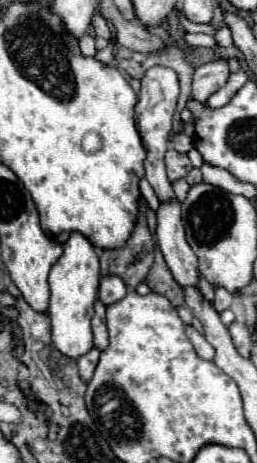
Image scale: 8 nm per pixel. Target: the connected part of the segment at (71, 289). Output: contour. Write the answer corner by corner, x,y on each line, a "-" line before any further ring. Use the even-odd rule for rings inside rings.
72,233
64,243
64,255
50,271
50,307
48,317
52,321
52,345
70,359
78,359
88,349
92,349
92,329
90,319
94,313
94,303
98,299
100,285
100,263
92,243
82,233

